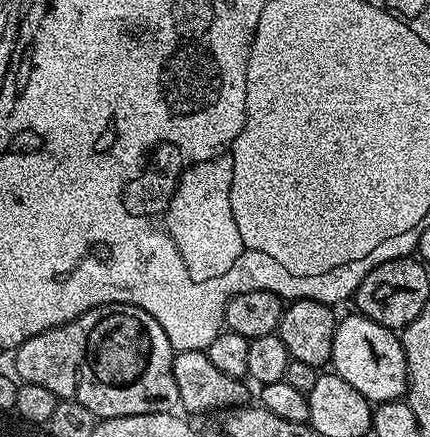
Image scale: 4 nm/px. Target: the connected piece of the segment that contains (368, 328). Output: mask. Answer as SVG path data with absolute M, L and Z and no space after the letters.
M356 312L338 321L331 370L371 404L404 399L409 389L409 369L398 331L383 328L383 324L375 324L375 320Z

